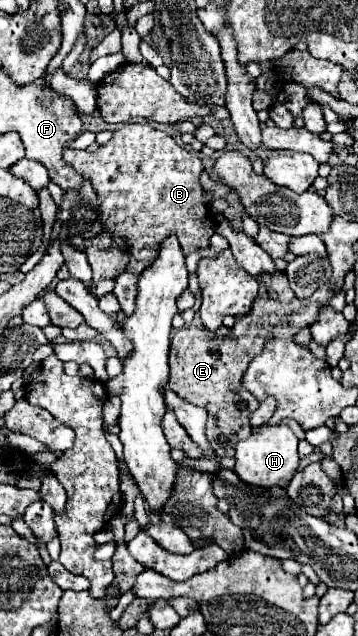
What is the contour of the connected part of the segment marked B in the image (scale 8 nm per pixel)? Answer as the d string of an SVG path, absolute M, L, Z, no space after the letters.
M128 123L120 131L114 133L114 137L102 145L96 153L80 151L66 147L64 149L64 163L68 163L72 169L76 169L86 181L92 183L96 189L98 201L100 201L100 223L102 233L112 233L112 245L120 247L124 253L128 253L130 261L124 273L116 277L114 295L122 305L122 311L130 315L134 311L134 293L136 293L136 281L152 261L156 261L162 241L170 235L176 235L184 255L190 255L198 249L210 247L210 237L216 233L216 217L208 203L204 203L204 189L200 185L200 175L204 171L202 159L196 157L196 153L190 153L182 149L172 135L166 131L154 129L148 123Z

